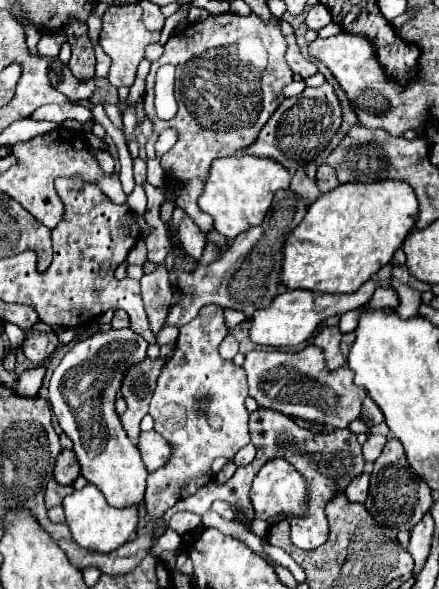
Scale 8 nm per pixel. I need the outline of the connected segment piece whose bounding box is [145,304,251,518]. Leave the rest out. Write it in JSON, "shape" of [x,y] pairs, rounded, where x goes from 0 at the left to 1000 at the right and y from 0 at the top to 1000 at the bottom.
{"shape":[[[494,516],[462,520],[444,543],[408,557],[408,574],[399,581],[399,601],[376,615],[367,638],[358,642],[358,659],[349,666],[339,703],[353,713],[353,730],[390,754],[394,774],[376,795],[339,805],[335,812],[335,835],[330,835],[330,862],[344,879],[367,879],[399,852],[435,842],[458,825],[481,818],[481,788],[490,778],[508,774],[531,781],[531,774],[572,750],[563,713],[567,699],[558,693],[563,676],[563,645],[558,628],[535,621],[526,611],[508,611],[499,604],[499,584],[522,567],[508,540],[508,526]]]}

